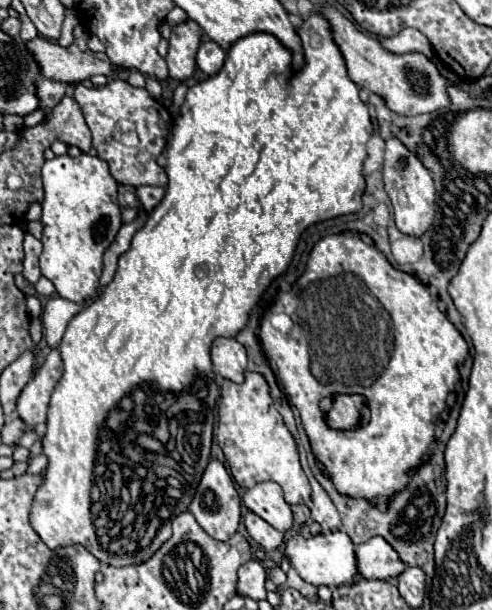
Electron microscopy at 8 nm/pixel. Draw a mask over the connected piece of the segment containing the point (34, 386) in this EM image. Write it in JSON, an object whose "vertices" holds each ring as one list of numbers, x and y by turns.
{"vertices":[[53,349,45,365,39,369,37,375,31,377,31,381,25,385,25,389,17,399,17,413,25,423,45,423,49,399,61,375,63,375,63,361,59,351]]}

